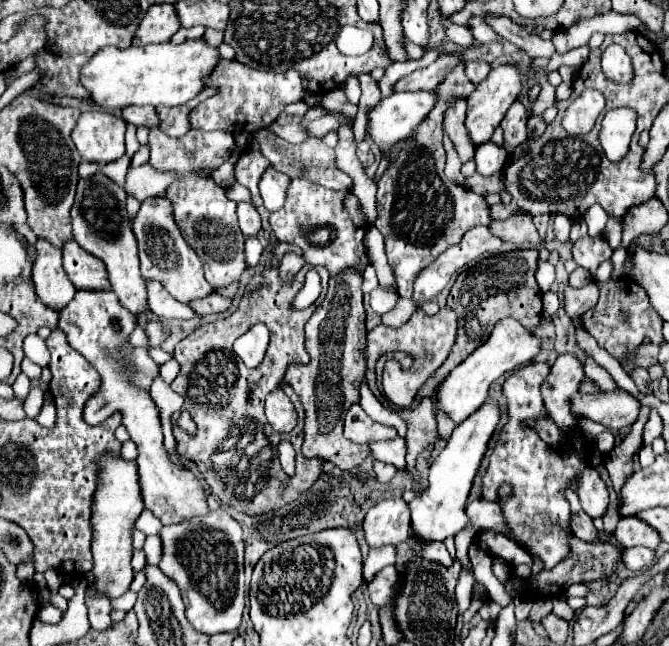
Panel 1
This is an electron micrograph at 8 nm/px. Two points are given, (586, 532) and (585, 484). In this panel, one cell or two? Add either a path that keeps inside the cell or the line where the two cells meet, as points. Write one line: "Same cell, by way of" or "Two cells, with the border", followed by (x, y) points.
Two cells, with the border (575, 489), (576, 494), (580, 499), (581, 507), (584, 509), (584, 512), (586, 512), (586, 514), (588, 514), (588, 516), (591, 516), (593, 519)

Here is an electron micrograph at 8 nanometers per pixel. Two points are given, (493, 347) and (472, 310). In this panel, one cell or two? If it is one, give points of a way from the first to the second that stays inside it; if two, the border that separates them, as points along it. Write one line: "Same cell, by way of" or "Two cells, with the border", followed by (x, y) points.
Two cells, with the border (447, 376), (490, 337), (496, 324), (504, 318), (516, 319), (526, 330), (534, 333)

